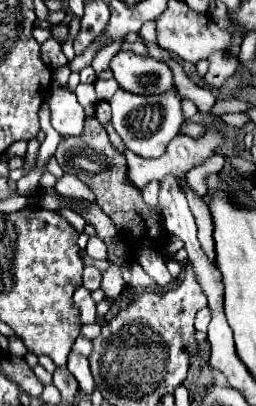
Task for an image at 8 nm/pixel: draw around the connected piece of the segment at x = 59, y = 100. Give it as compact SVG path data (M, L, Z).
M52 87L46 99L52 111L52 127L62 137L78 137L84 129L84 107L68 87Z

